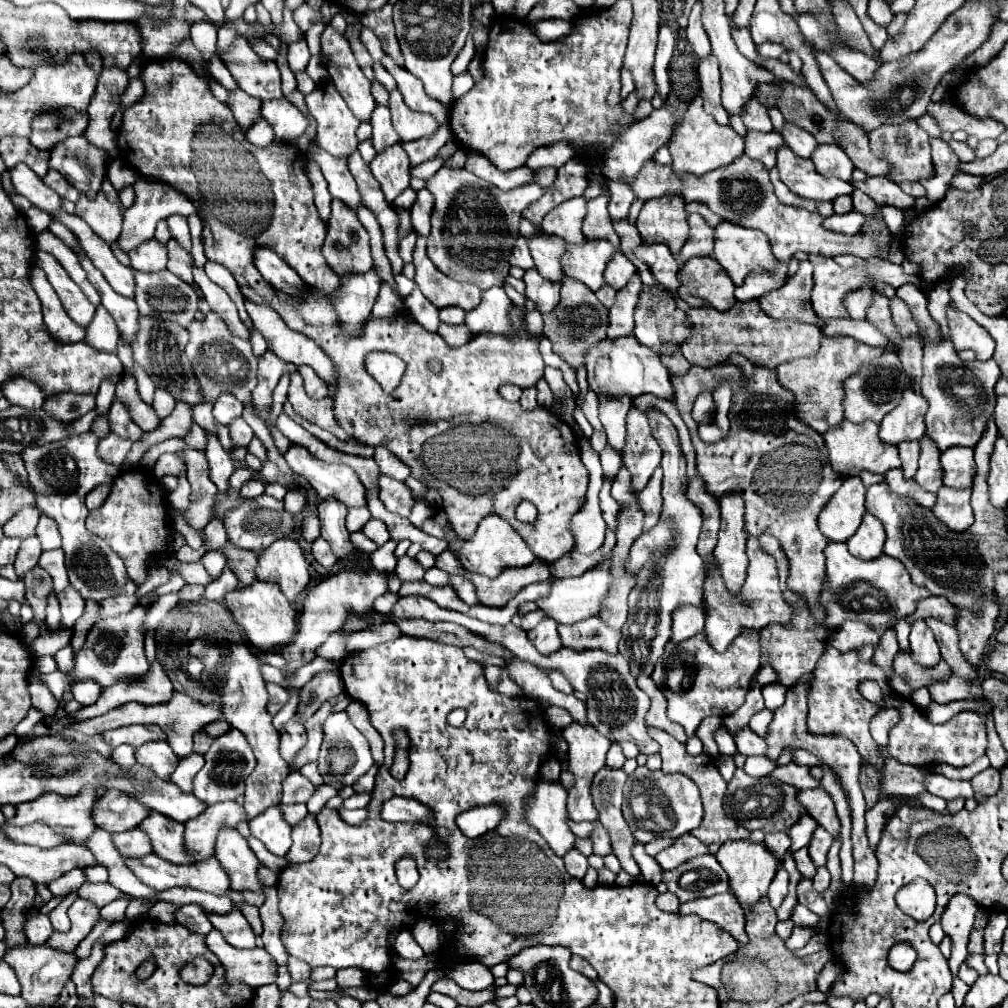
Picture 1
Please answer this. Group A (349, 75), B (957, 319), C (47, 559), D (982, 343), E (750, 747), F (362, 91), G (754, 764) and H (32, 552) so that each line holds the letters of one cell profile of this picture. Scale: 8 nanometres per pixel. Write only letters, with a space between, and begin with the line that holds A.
A F
B D
C
E
G
H

